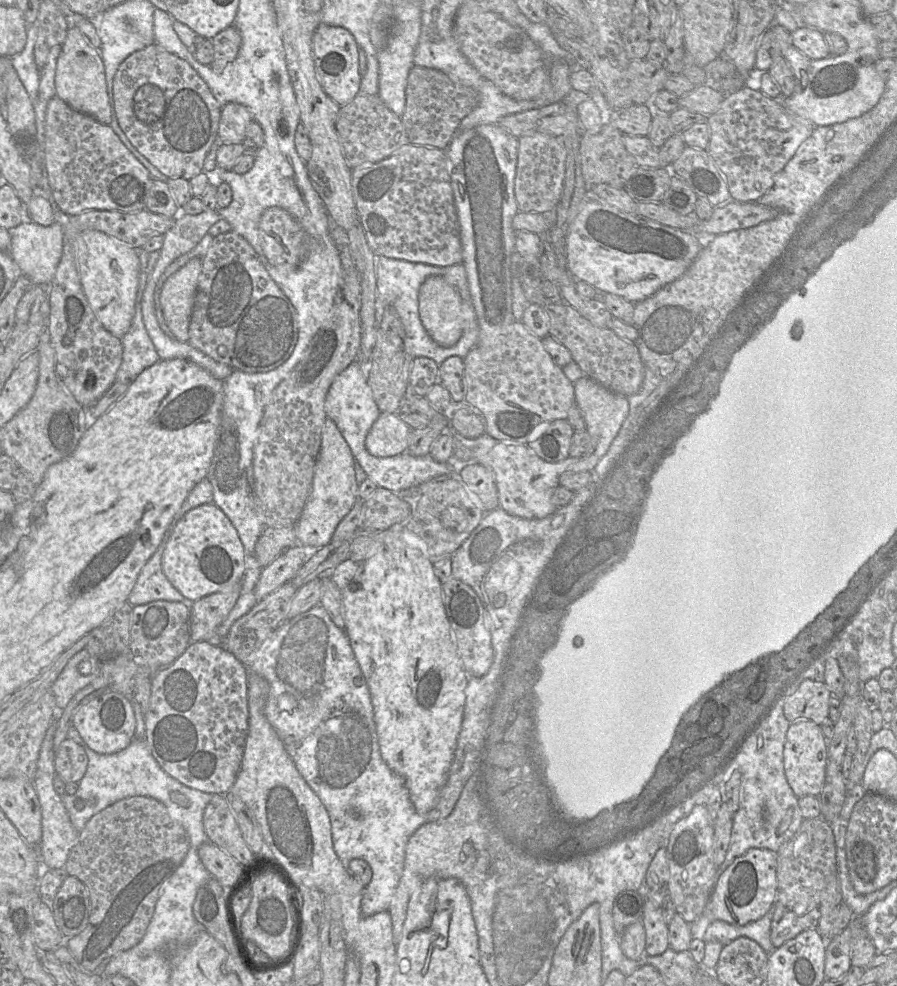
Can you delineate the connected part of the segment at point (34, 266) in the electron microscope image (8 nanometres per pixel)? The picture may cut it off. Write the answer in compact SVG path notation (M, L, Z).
M23 221L17 227L8 230L11 235L9 255L19 272L25 275L32 285L49 286L63 252L63 228L60 222L42 226L32 221Z

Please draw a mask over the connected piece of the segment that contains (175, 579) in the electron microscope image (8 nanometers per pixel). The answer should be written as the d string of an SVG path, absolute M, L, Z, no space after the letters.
M214 503L189 510L174 526L162 555L162 569L170 583L191 604L216 592L241 585L245 551L237 530Z

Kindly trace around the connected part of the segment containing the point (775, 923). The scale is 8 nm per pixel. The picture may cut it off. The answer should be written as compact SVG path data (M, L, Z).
M778 901L771 922L771 941L774 948L780 947L804 930L817 928L819 918L819 907L814 907L803 915L798 915L783 901Z

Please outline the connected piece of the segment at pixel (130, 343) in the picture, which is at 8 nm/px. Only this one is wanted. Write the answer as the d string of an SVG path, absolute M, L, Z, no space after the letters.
M139 272L138 289L135 301L135 314L131 326L121 338L123 351L121 365L117 371L115 382L131 382L144 369L160 360L154 344L143 323L141 299L149 273Z

